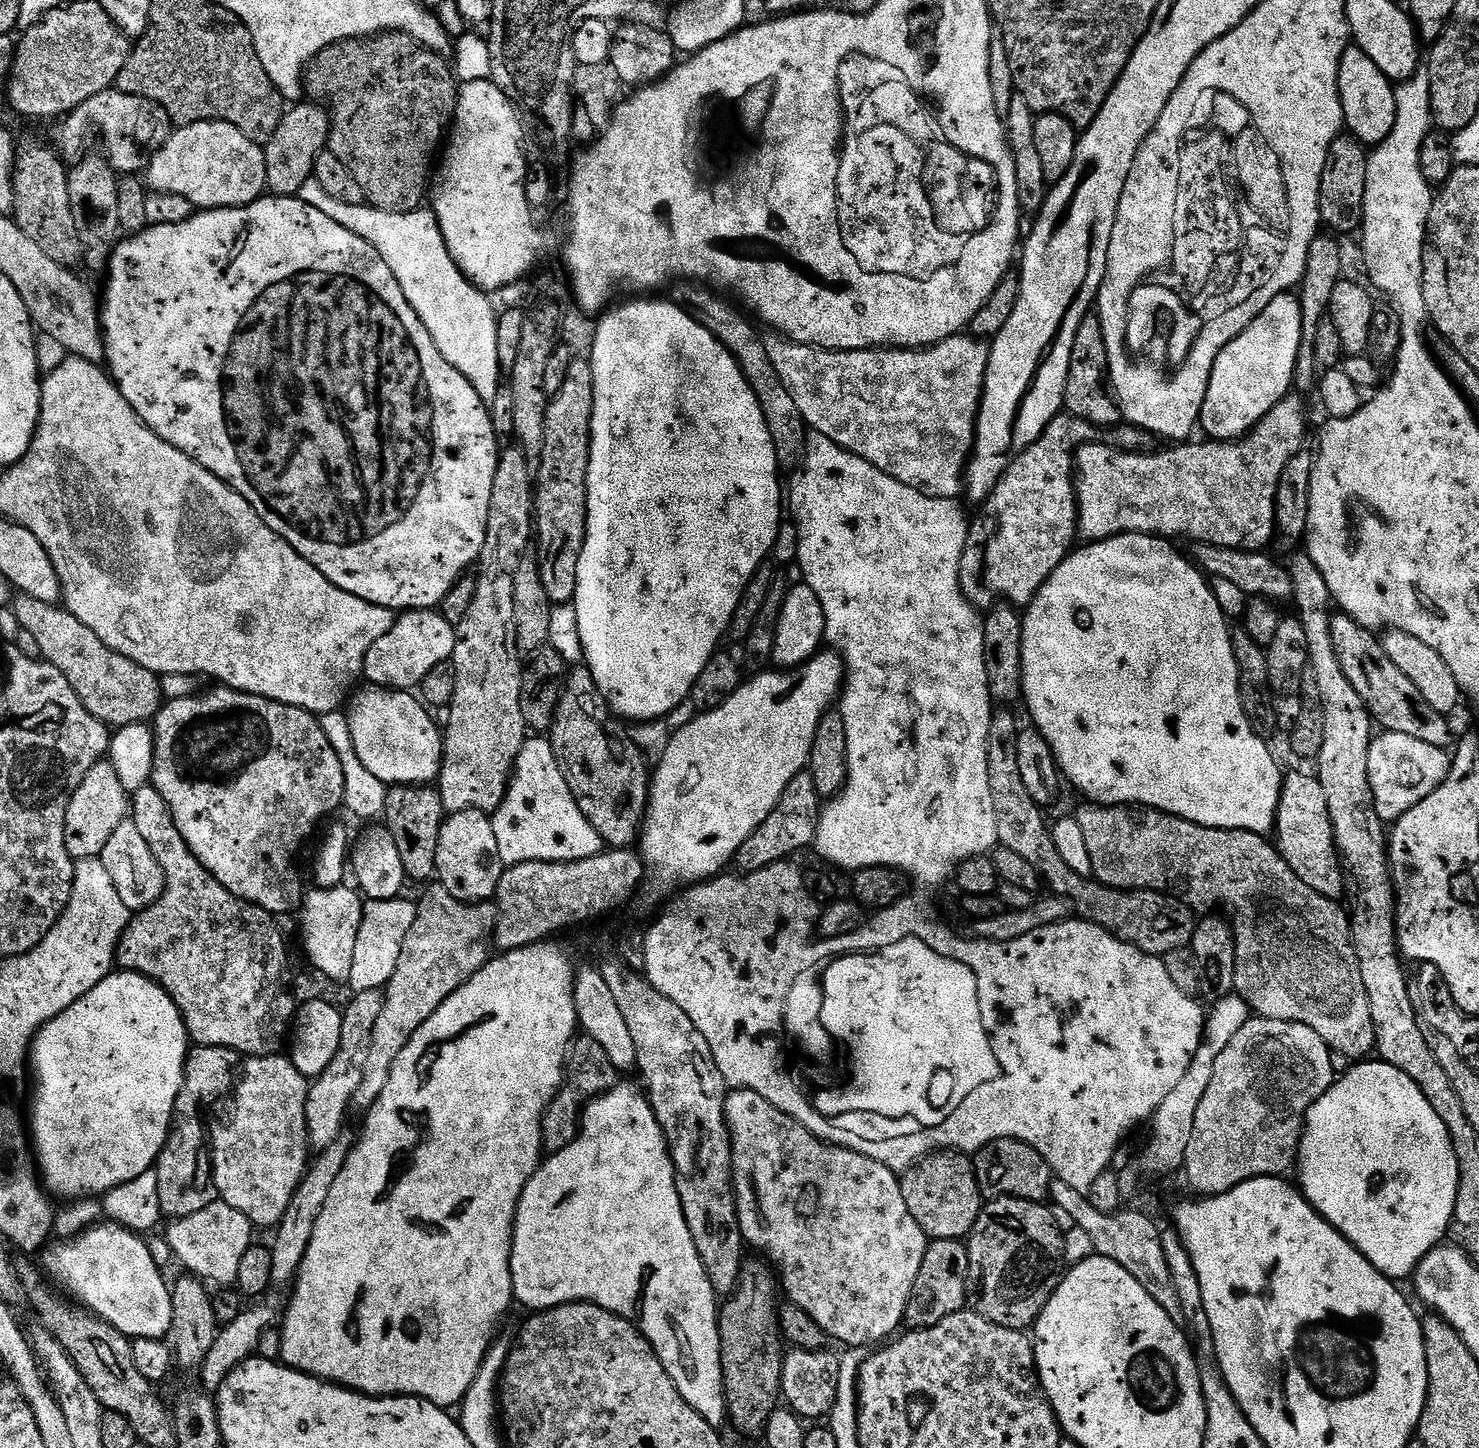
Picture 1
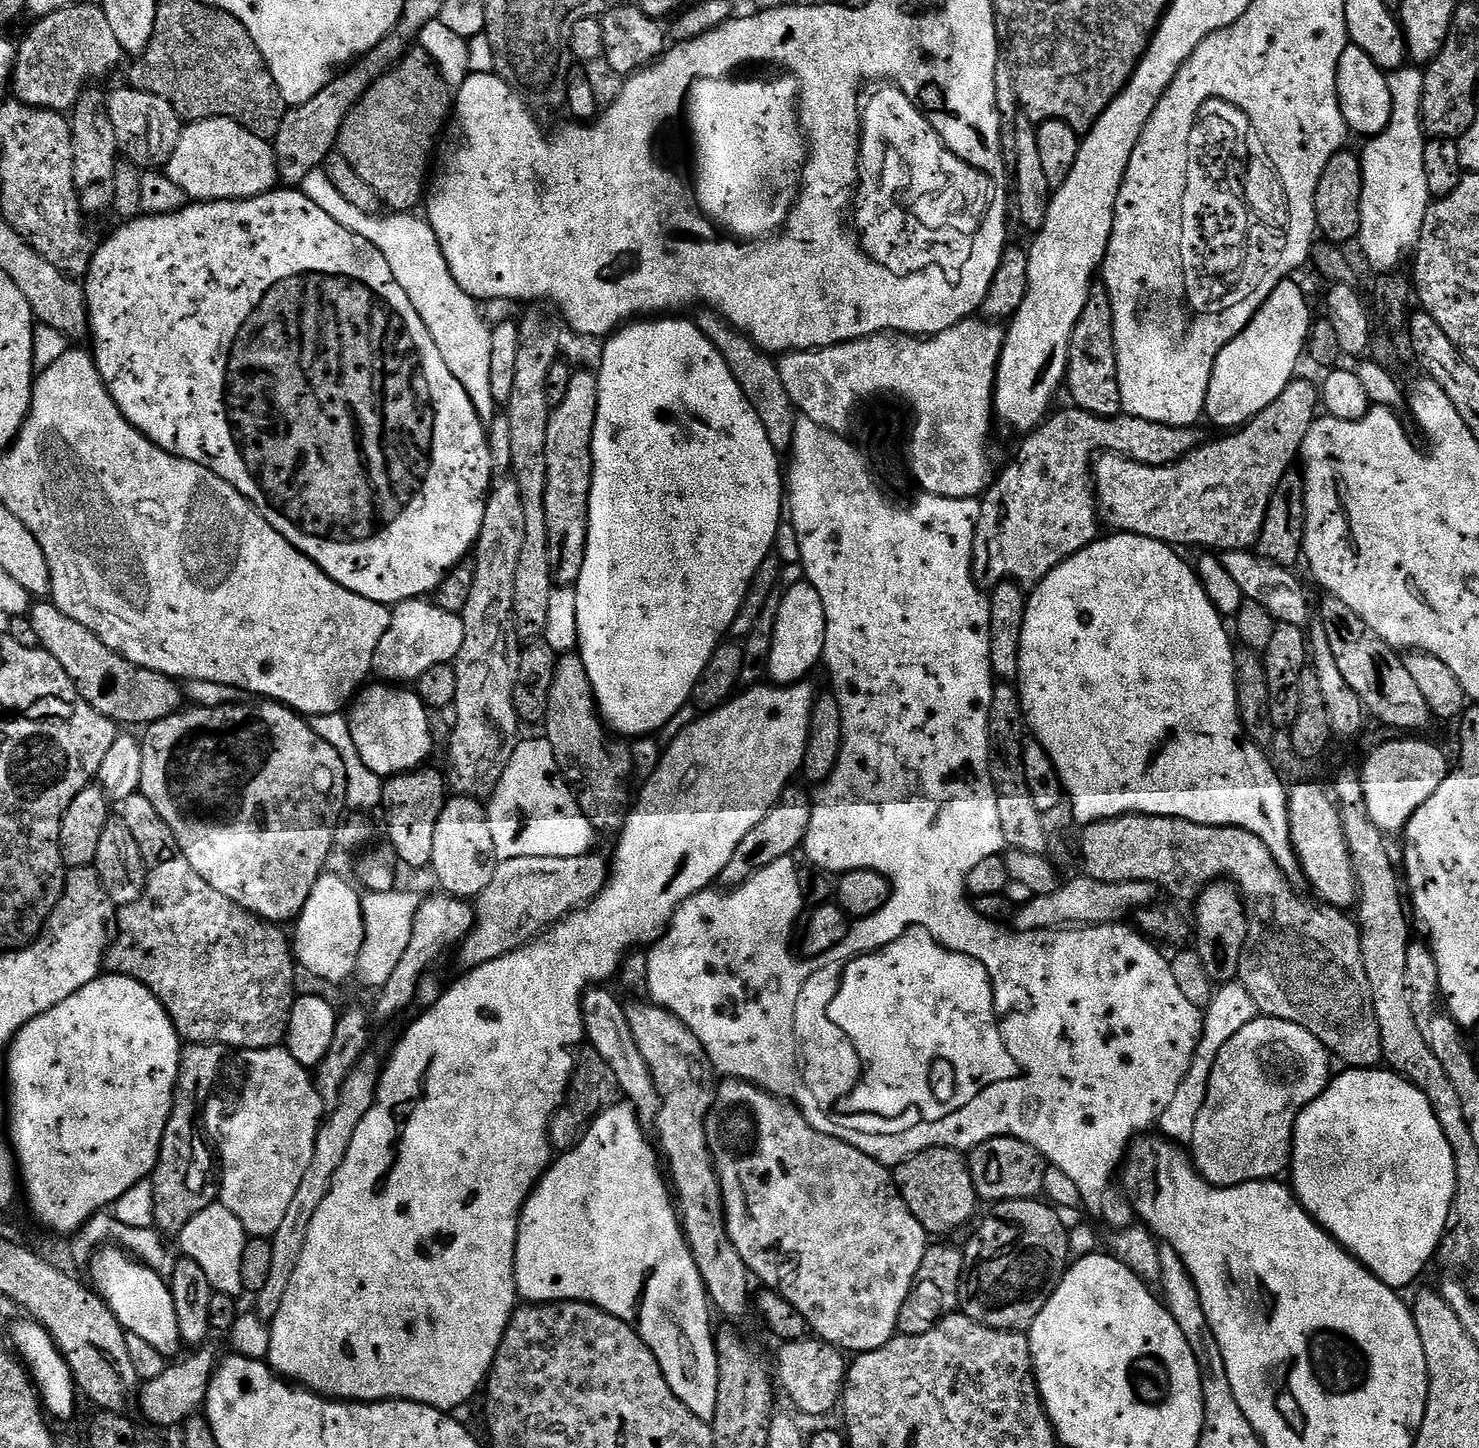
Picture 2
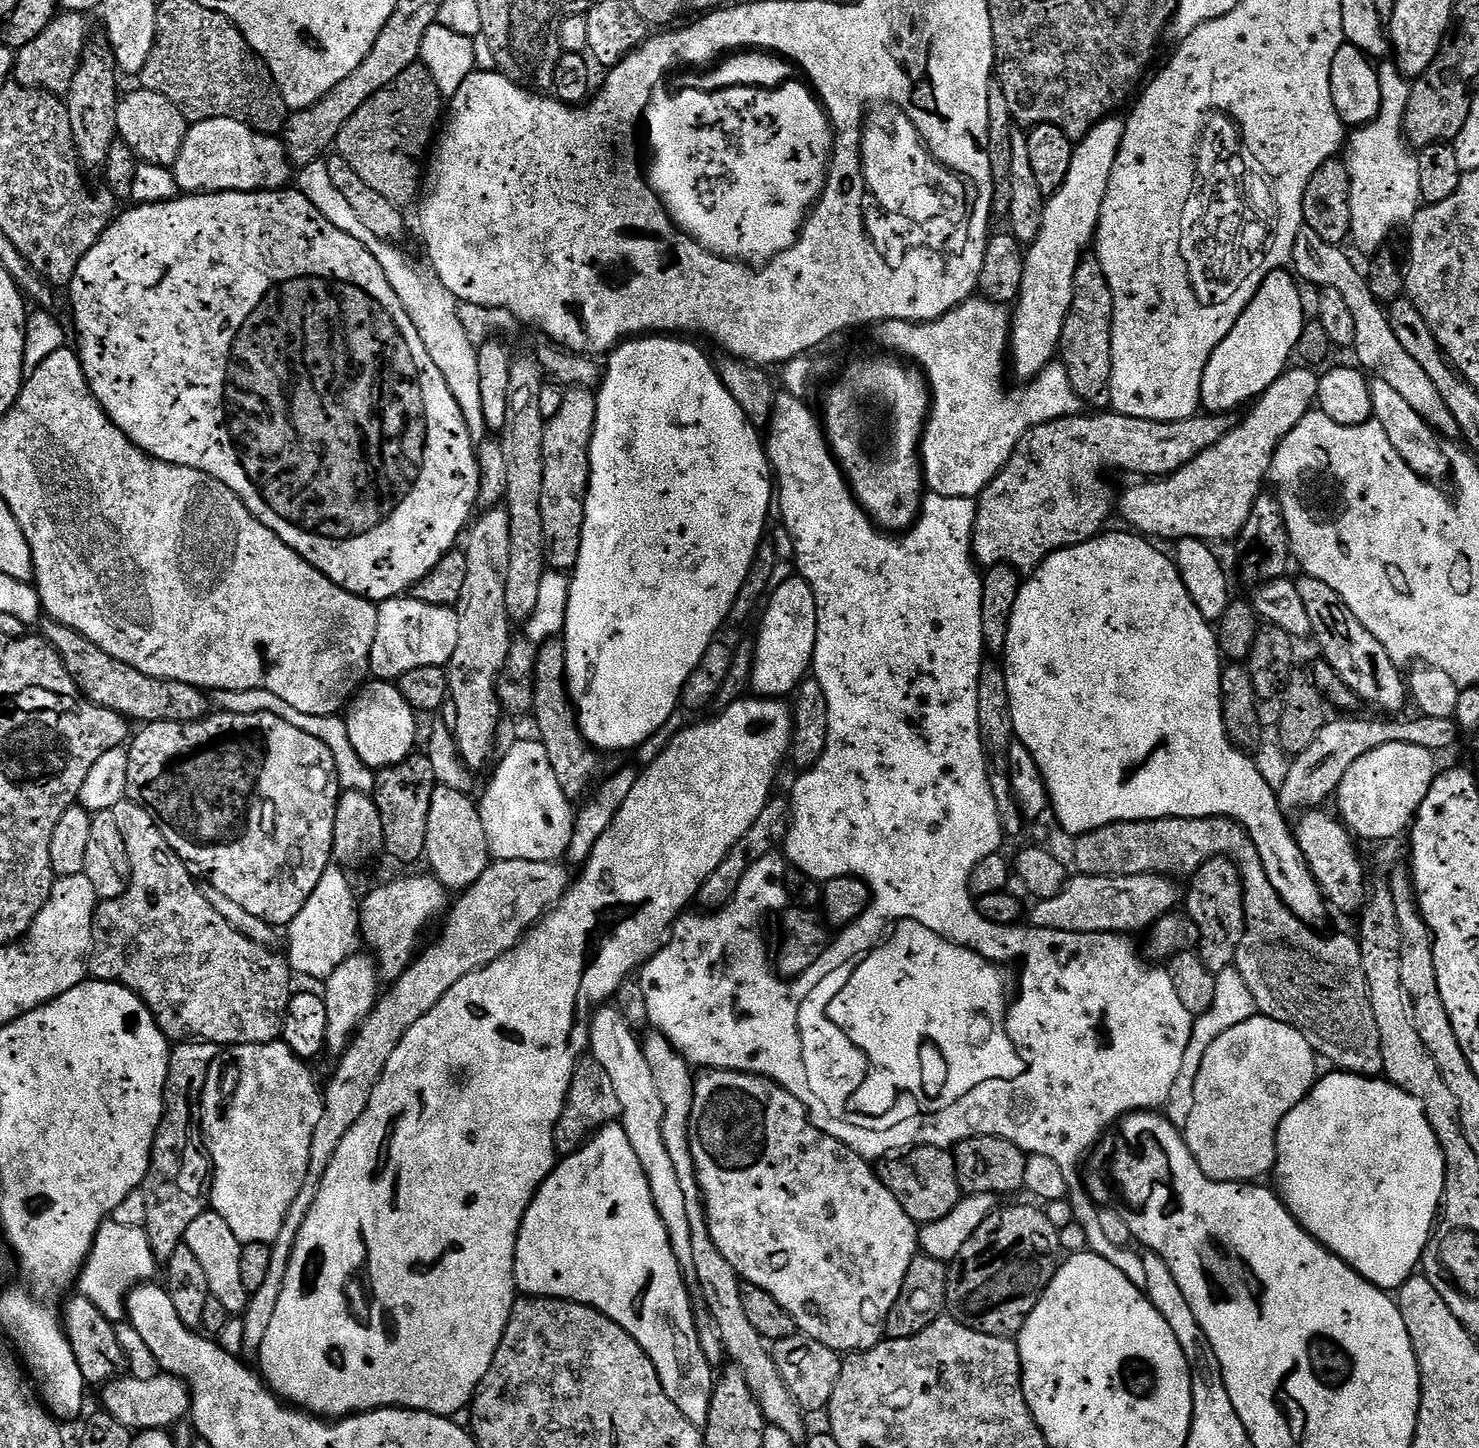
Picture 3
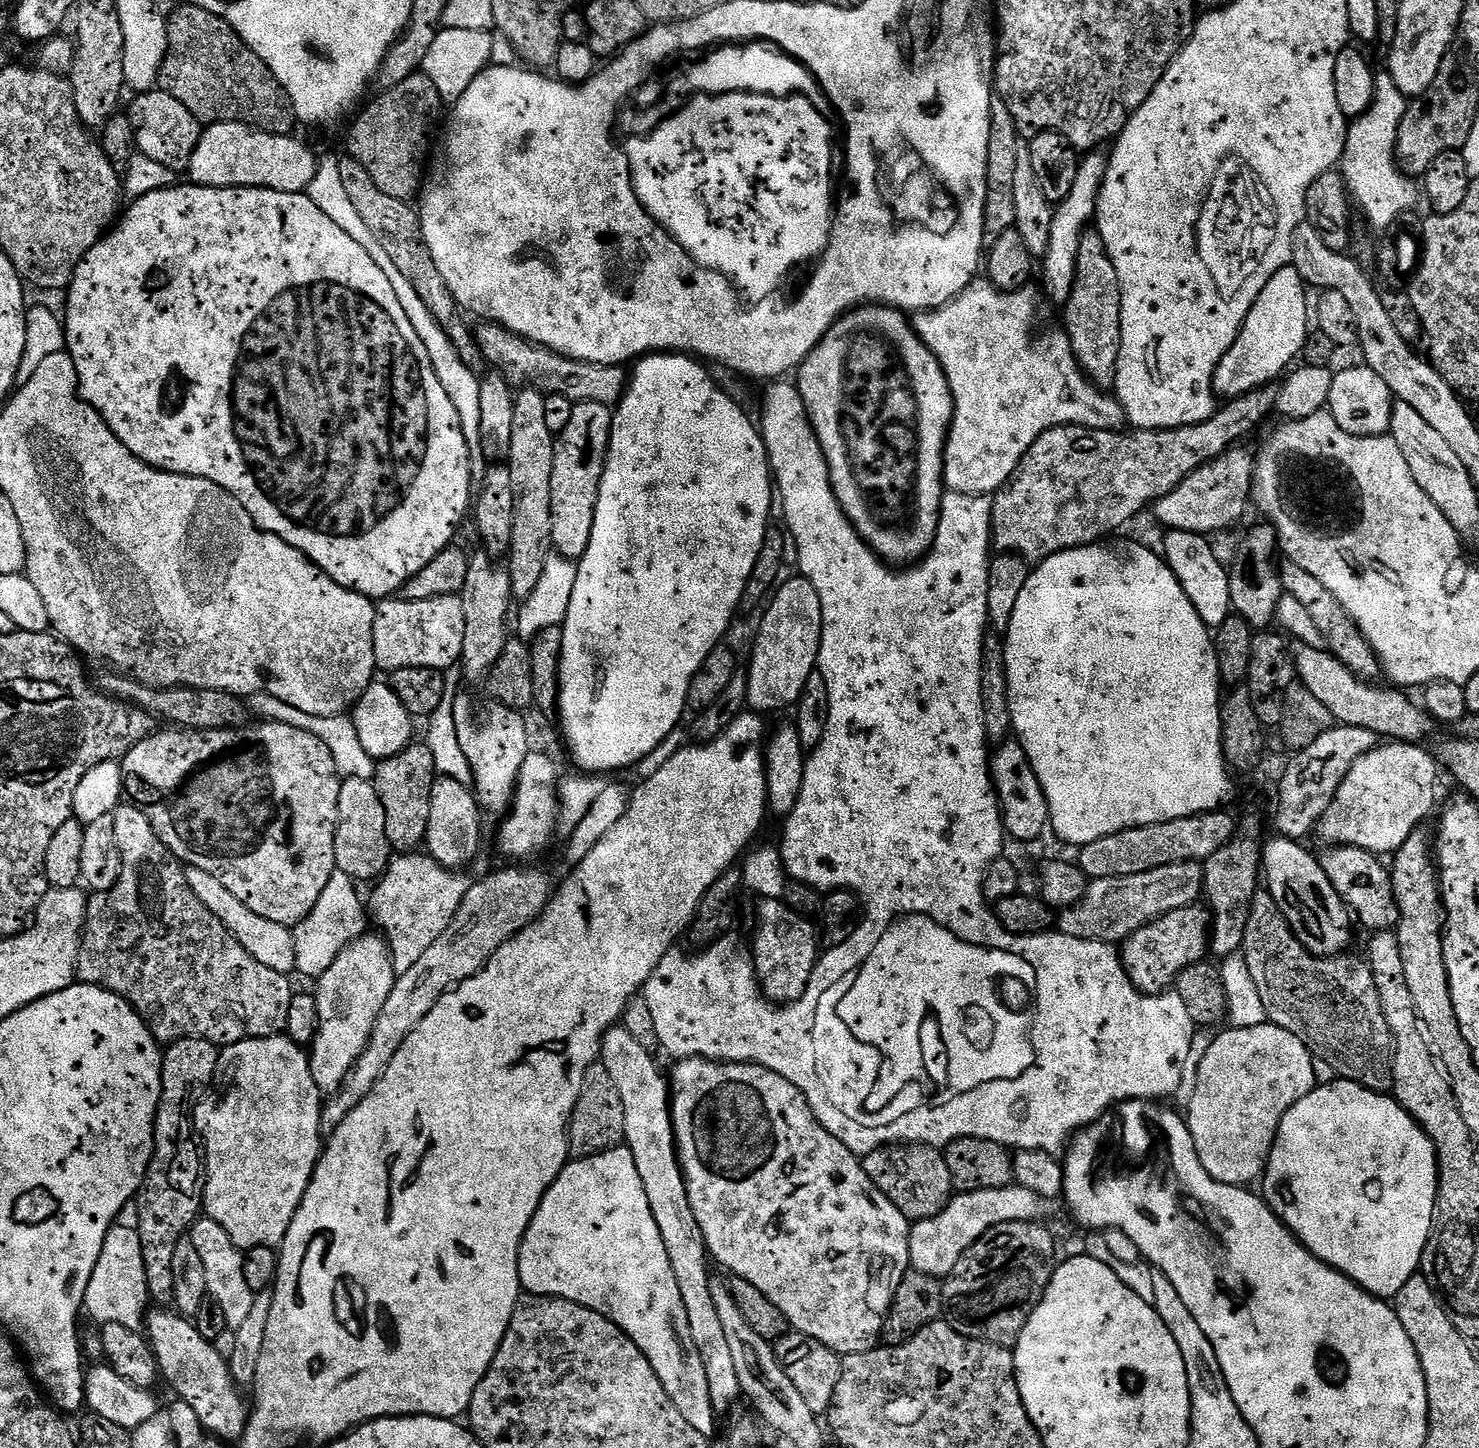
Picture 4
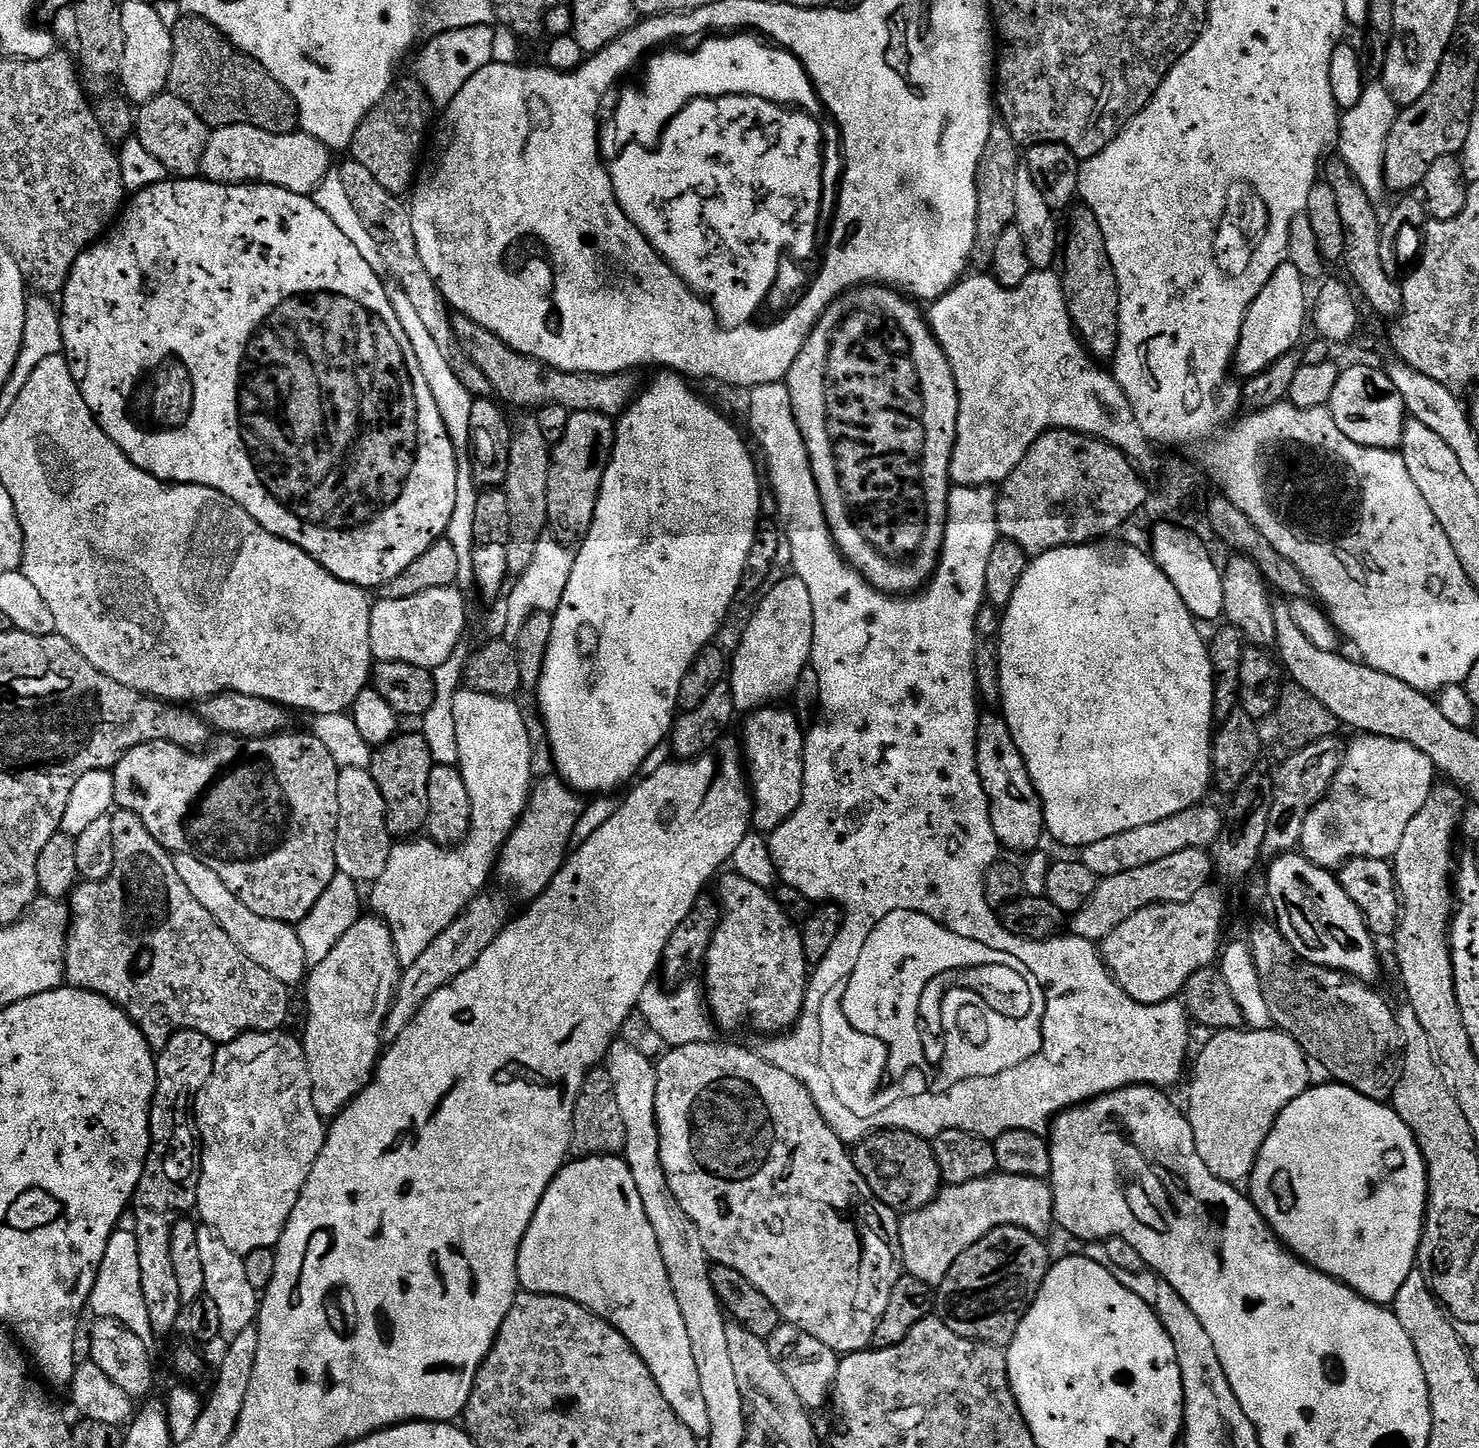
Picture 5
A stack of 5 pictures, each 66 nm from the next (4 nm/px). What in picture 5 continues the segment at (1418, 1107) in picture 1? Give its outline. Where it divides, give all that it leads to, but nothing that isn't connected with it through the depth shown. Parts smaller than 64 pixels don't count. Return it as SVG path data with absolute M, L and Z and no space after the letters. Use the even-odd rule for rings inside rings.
M1327 1082L1317 1086L1309 1086L1274 1122L1270 1134L1266 1134L1266 1142L1262 1142L1262 1150L1256 1155L1252 1175L1246 1181L1246 1192L1253 1207L1260 1212L1268 1223L1272 1233L1284 1243L1288 1251L1309 1264L1314 1270L1342 1282L1350 1290L1354 1290L1362 1298L1381 1306L1391 1305L1393 1298L1402 1290L1402 1282L1410 1278L1410 1274L1417 1267L1420 1239L1424 1233L1424 1213L1428 1210L1428 1167L1422 1158L1422 1150L1414 1138L1414 1134L1402 1118L1392 1109L1391 1103L1371 1100L1358 1090L1348 1088L1344 1084Z

